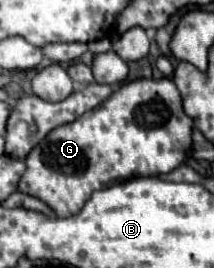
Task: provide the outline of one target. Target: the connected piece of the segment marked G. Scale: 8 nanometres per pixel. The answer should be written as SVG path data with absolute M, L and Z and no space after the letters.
M137 79L123 83L109 99L107 105L99 105L77 121L53 129L45 141L41 141L25 159L27 171L19 181L19 191L47 203L57 217L69 217L81 211L89 195L103 189L117 177L149 177L163 175L179 167L191 151L191 127L193 121L185 115L181 97L173 81L169 79Z

